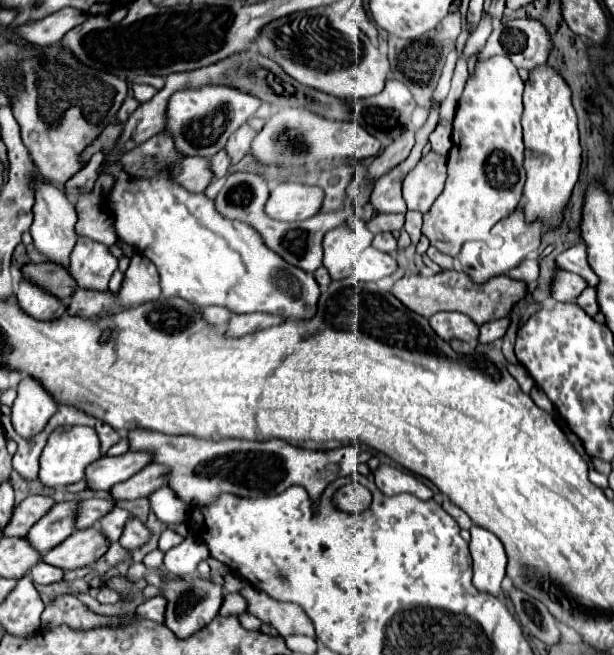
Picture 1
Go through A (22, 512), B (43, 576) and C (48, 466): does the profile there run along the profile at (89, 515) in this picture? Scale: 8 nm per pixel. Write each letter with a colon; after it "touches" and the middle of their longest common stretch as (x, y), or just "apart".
A: apart
B: apart
C: apart

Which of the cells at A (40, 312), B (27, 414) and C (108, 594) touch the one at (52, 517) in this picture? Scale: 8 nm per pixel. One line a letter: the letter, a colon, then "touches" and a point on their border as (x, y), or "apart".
A: apart
B: apart
C: apart

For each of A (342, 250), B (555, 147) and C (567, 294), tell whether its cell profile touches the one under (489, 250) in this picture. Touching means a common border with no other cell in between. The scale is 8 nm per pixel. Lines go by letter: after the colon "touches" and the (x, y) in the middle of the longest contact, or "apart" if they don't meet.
A: apart
B: touches (533, 220)
C: apart

